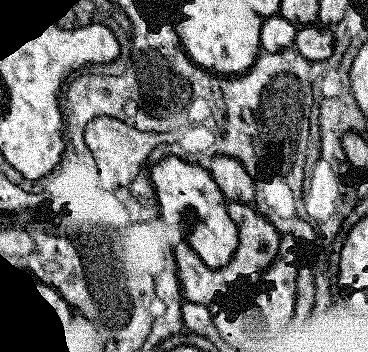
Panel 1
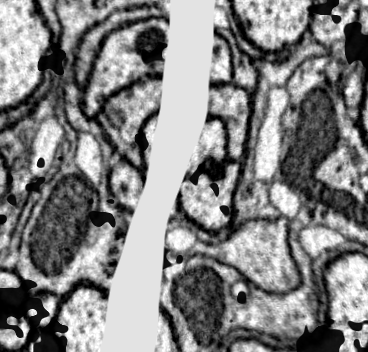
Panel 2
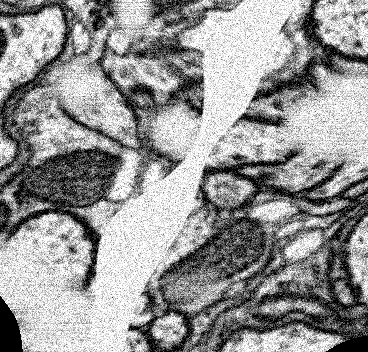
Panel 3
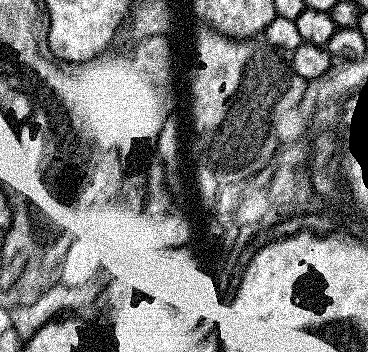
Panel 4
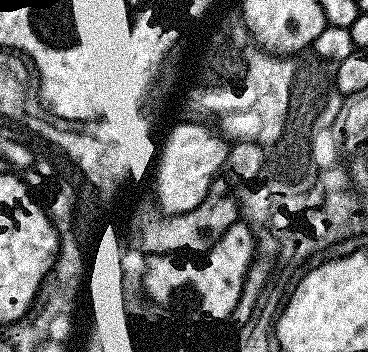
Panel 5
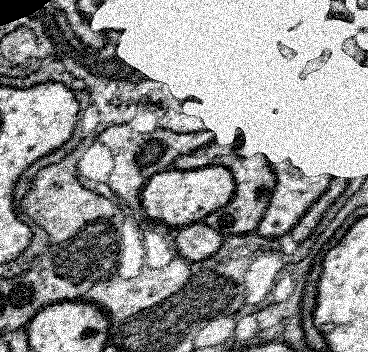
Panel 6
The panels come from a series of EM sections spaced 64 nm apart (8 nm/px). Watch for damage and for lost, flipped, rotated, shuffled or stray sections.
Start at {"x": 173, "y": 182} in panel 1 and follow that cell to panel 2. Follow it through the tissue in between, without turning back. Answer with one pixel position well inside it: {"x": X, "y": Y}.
{"x": 205, "y": 196}

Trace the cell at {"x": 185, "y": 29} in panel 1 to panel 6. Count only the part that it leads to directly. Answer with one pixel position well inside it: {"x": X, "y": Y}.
{"x": 71, "y": 333}

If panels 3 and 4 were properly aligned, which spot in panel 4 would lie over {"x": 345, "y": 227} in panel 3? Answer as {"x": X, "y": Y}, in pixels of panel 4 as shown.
{"x": 245, "y": 250}

